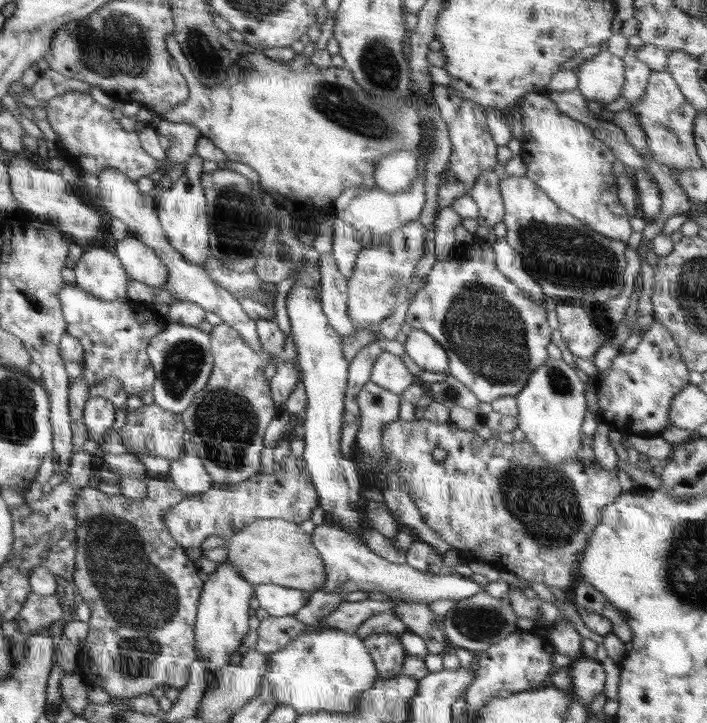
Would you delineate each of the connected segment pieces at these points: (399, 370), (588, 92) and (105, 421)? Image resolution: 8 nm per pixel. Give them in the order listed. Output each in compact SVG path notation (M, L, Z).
M384 351L374 363L369 381L400 395L413 383L413 379L414 376L398 355Z
M600 51L580 65L577 78L578 90L586 101L610 104L622 96L625 64L622 58L610 51Z
M100 396L89 397L81 418L86 426L89 442L95 442L98 446L105 443L104 438L115 424L114 415L112 401Z

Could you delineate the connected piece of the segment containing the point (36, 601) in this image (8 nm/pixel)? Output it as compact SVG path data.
M31 592L26 597L22 610L14 617L18 634L33 634L48 628L56 620L63 618L61 601L62 597L58 594L40 596Z

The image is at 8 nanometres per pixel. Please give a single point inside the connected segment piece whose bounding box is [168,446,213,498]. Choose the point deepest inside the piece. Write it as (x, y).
(187, 473)

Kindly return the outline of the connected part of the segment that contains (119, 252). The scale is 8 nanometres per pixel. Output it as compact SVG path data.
M133 235L116 241L115 255L131 280L153 289L159 289L166 282L167 266L156 256L153 248Z

